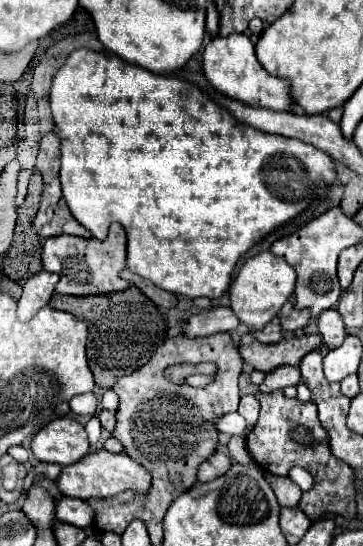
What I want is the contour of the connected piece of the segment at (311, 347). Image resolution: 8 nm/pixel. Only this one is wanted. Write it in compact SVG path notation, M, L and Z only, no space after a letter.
M251 333L243 335L239 341L239 355L253 369L269 373L281 365L299 365L299 361L309 353L321 347L319 335L303 335L293 339L283 339L273 345L259 343Z

